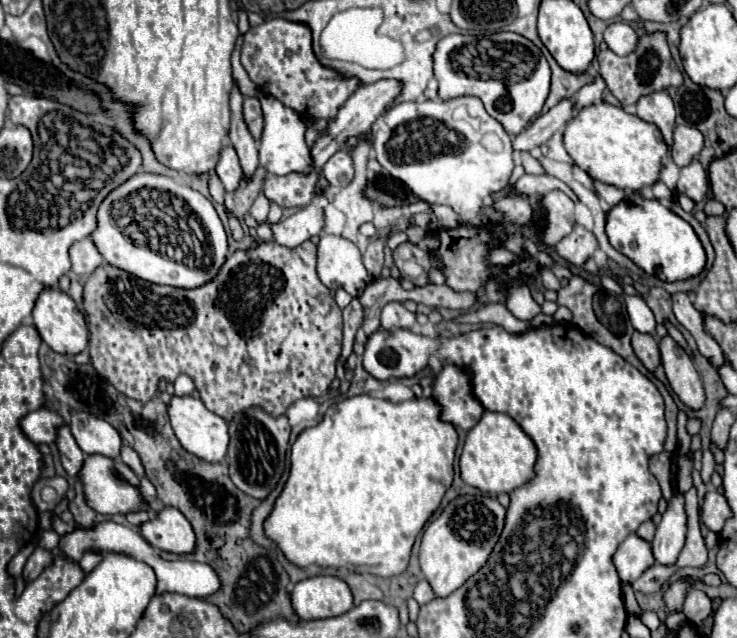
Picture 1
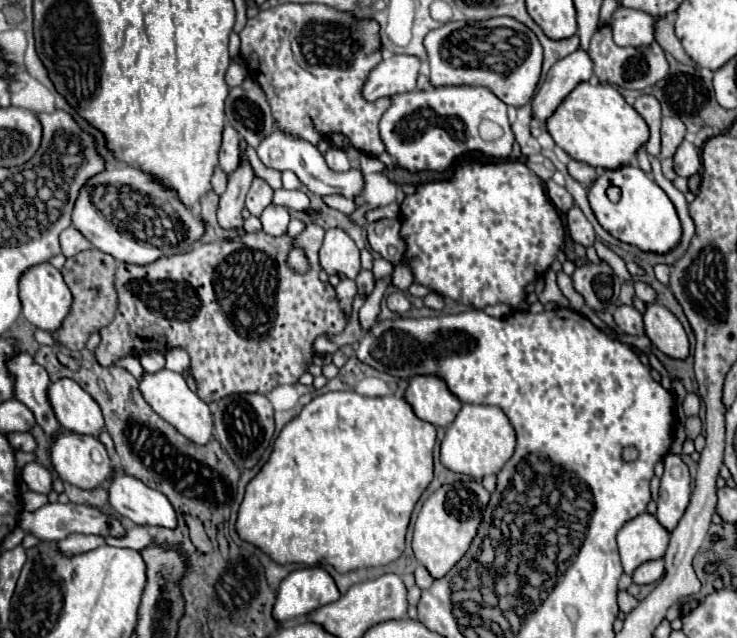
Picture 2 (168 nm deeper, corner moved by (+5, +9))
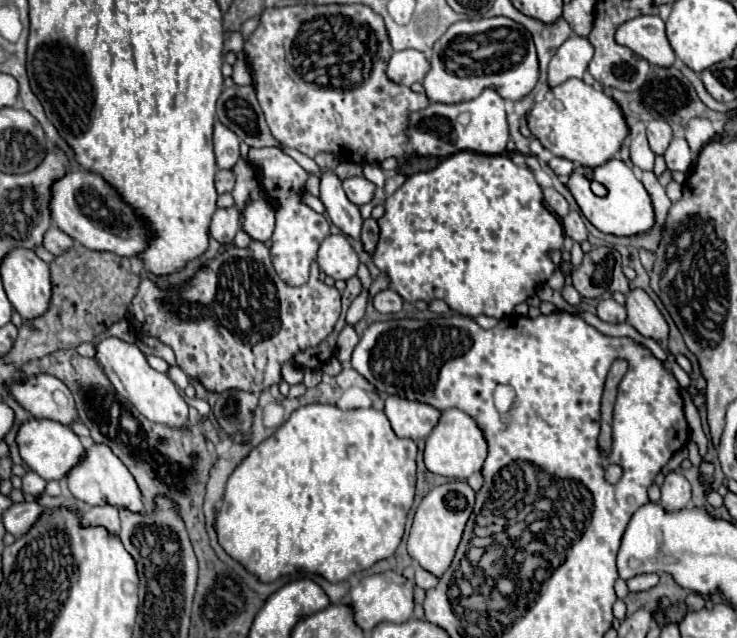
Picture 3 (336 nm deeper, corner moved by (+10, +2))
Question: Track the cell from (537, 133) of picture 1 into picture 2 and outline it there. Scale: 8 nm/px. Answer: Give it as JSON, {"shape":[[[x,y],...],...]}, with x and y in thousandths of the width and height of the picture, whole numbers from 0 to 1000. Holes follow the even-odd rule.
{"shape":[[[786,74],[786,80],[758,92],[753,105],[742,114],[739,130],[731,136],[731,143],[723,152],[723,180],[739,190],[750,174],[758,168],[758,161],[780,139],[783,130],[799,127],[805,118],[805,96],[796,80]]]}

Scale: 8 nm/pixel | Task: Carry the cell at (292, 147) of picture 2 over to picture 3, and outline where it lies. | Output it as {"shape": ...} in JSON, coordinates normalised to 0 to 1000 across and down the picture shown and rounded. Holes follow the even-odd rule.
{"shape":[[[478,276],[478,279],[469,279],[464,285],[464,293],[469,303],[472,313],[483,323],[491,323],[497,317],[505,313],[505,304],[507,304],[507,288],[499,285],[497,279],[491,276]]]}

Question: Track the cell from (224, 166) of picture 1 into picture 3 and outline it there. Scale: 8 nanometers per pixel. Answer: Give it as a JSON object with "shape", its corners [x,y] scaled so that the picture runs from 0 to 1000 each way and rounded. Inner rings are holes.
{"shape":[[[299,191],[290,194],[290,241],[296,263],[318,263],[318,257],[326,251],[326,223],[323,213],[301,197]]]}

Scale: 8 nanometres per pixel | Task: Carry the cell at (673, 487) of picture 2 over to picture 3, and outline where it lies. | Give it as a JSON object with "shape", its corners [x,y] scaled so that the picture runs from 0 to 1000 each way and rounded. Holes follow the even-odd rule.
{"shape":[[[909,740],[901,749],[901,759],[896,762],[898,781],[896,781],[896,793],[904,803],[920,803],[925,796],[931,796],[936,790],[936,759],[934,752],[923,743],[923,740]]]}

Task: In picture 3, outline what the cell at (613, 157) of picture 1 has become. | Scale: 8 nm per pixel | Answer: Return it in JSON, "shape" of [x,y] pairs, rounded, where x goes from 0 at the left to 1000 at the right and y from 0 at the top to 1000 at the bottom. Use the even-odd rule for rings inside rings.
{"shape":[[[773,122],[763,135],[744,141],[738,157],[725,163],[716,182],[716,201],[752,245],[798,263],[817,260],[828,248],[836,248],[852,213],[852,194],[833,154],[784,122]]]}

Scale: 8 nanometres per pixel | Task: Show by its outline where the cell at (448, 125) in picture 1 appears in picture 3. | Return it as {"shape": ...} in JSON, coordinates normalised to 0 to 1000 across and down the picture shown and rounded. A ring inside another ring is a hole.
{"shape":[[[659,138],[649,154],[621,163],[600,163],[583,160],[578,169],[554,179],[554,201],[551,216],[559,226],[564,245],[613,245],[627,235],[640,235],[651,241],[681,241],[692,219],[689,191],[684,176],[684,157],[676,150],[673,141]],[[627,179],[635,179],[638,188],[630,191]]]}

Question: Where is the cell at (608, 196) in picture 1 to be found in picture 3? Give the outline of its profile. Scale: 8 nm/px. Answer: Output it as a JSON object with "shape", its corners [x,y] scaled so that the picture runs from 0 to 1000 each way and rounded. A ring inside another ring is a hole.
{"shape":[[[749,248],[749,251],[744,254],[744,260],[746,260],[760,279],[773,279],[773,273],[779,270],[779,257],[776,257],[773,251],[768,251],[768,248]]]}

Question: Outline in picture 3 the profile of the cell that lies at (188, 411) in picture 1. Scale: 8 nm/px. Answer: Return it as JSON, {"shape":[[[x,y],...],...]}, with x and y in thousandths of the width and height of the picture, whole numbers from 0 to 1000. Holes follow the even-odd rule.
{"shape":[[[147,527],[147,530],[136,533],[136,539],[130,542],[130,564],[144,580],[144,589],[149,592],[149,599],[160,611],[160,618],[168,621],[171,627],[176,627],[193,652],[198,652],[206,661],[225,665],[231,671],[244,671],[244,674],[252,671],[252,665],[255,665],[252,627],[247,624],[247,618],[242,614],[242,608],[225,586],[212,583],[201,574],[198,558],[182,536],[168,536],[163,530]]]}

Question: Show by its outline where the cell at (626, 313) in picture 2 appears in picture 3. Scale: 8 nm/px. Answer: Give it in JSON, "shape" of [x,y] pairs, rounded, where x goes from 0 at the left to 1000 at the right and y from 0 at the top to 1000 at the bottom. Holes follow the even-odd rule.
{"shape":[[[830,467],[828,470],[814,470],[811,498],[820,502],[820,505],[828,505],[828,508],[849,505],[849,483],[841,480],[839,473],[833,473]]]}

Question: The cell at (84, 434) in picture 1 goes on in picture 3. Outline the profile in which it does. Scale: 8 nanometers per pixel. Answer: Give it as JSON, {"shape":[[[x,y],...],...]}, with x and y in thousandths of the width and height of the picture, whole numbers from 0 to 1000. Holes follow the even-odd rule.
{"shape":[[[68,586],[41,589],[35,599],[19,596],[11,605],[16,621],[52,658],[62,655],[87,668],[109,658],[92,605]]]}

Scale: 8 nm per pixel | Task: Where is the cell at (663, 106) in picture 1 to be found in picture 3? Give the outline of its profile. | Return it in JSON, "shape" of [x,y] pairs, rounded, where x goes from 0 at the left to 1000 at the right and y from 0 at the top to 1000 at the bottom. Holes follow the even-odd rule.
{"shape":[[[863,188],[855,194],[855,248],[858,257],[871,263],[871,266],[885,266],[887,263],[887,238],[879,229],[877,216],[877,194],[871,188]]]}

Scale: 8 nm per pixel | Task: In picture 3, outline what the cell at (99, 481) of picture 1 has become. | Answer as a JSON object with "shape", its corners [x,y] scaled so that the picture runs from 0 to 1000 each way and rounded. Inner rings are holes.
{"shape":[[[38,658],[35,665],[27,668],[22,693],[27,702],[30,721],[41,730],[41,737],[54,743],[60,752],[90,749],[92,740],[100,730],[106,730],[117,712],[117,702],[111,699],[109,687],[98,677],[98,671],[84,668],[79,661],[68,661],[68,658]]]}

